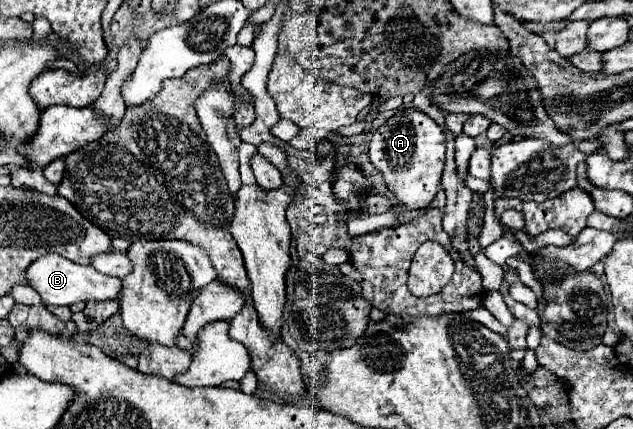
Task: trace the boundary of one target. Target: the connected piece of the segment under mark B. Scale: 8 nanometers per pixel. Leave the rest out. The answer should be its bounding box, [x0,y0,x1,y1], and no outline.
[26,253,122,305]

